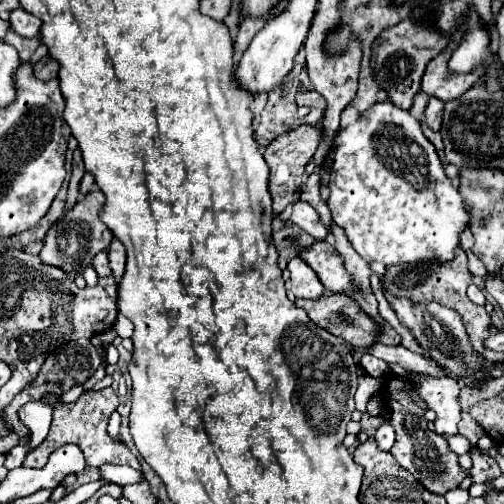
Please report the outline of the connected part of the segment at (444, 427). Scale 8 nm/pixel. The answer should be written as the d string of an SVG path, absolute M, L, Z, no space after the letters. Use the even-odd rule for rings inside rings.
M424 377L418 383L418 391L422 399L428 403L428 407L436 413L436 433L438 435L454 435L458 433L458 421L460 421L460 385L452 383L452 377Z

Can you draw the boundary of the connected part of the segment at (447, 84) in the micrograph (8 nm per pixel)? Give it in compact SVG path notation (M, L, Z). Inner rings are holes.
M450 41L448 47L444 49L444 53L440 53L438 57L434 57L428 63L426 73L422 77L422 91L430 93L442 101L460 97L464 91L468 91L474 83L478 83L486 75L484 65L480 65L472 73L464 73L464 75L456 75L456 73L448 71L448 59L454 49L456 49L456 41Z

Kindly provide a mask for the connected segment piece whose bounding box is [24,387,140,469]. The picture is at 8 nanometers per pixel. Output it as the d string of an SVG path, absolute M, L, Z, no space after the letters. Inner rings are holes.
M106 387L102 391L88 391L76 403L68 403L68 405L66 403L58 403L56 395L44 397L42 403L48 403L48 405L54 407L54 419L52 419L52 425L50 425L50 433L42 441L42 445L26 455L24 467L40 469L40 467L44 467L44 463L48 463L48 457L50 457L52 451L56 451L58 447L62 447L66 443L76 443L84 451L84 457L86 457L88 465L92 465L92 467L104 465L104 463L114 463L114 465L128 465L128 467L140 469L140 463L134 457L134 453L122 441L114 443L110 439L108 431L106 431L108 419L118 407L118 397L116 397L112 387Z

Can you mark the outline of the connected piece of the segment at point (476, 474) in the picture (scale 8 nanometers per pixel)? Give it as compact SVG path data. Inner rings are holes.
M470 451L472 455L472 481L474 483L486 483L486 481L492 481L496 479L502 471L496 463L496 459L492 459L490 455L482 455L480 451Z

